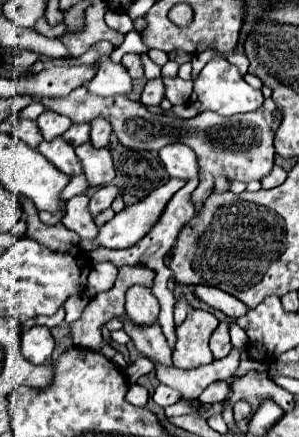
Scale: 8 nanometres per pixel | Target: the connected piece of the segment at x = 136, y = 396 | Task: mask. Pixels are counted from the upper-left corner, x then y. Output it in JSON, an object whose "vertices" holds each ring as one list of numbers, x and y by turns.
{"vertices":[[131,384,129,392,127,392,127,402,131,402,133,406,145,406,147,404,149,394,145,394,145,390,141,390,139,384]]}

